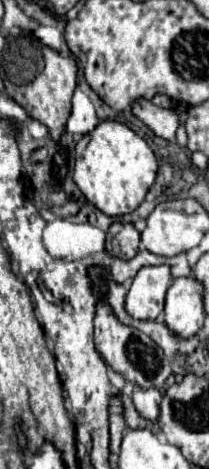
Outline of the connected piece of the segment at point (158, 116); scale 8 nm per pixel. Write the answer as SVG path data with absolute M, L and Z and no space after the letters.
M144 98L134 100L130 108L132 108L132 114L138 120L142 120L156 136L160 136L164 140L174 140L176 138L176 130L180 126L180 120L178 120L174 110L158 108Z

